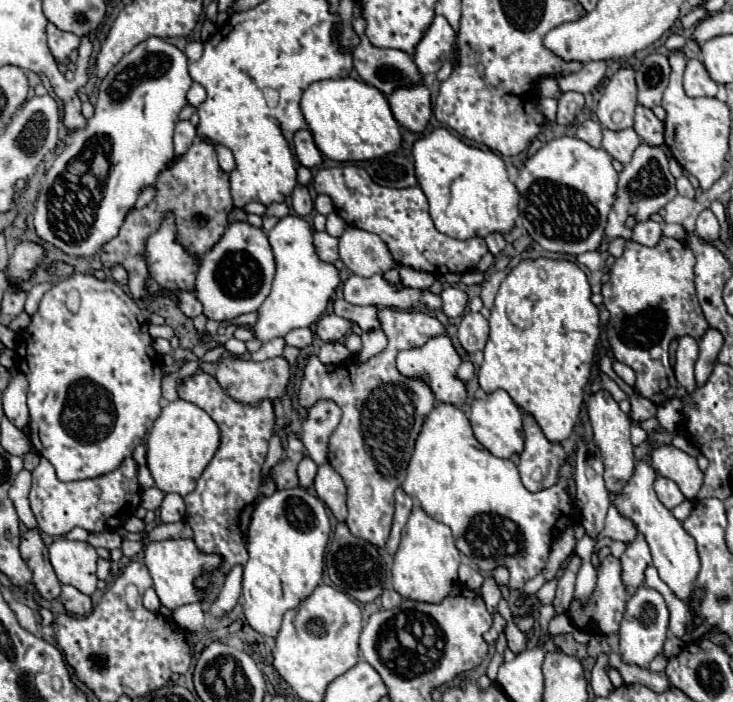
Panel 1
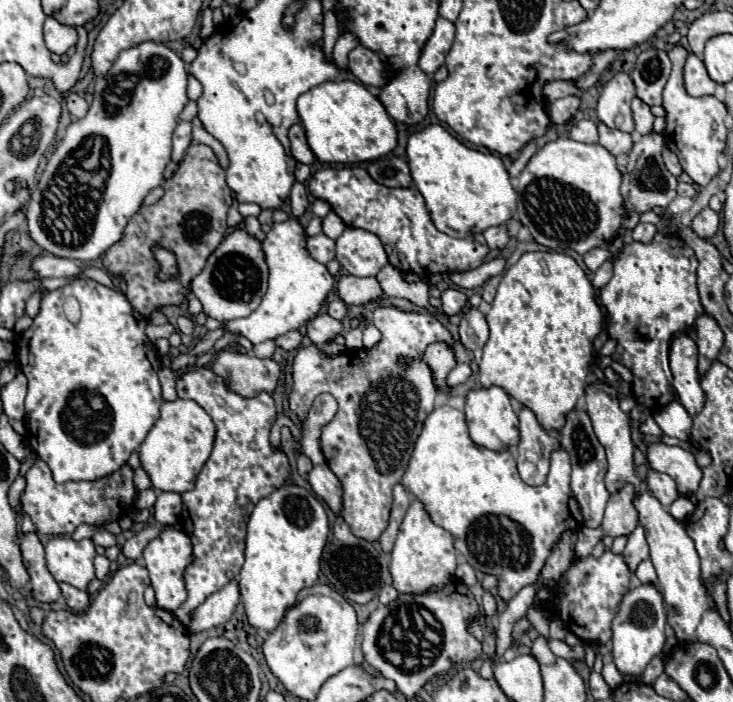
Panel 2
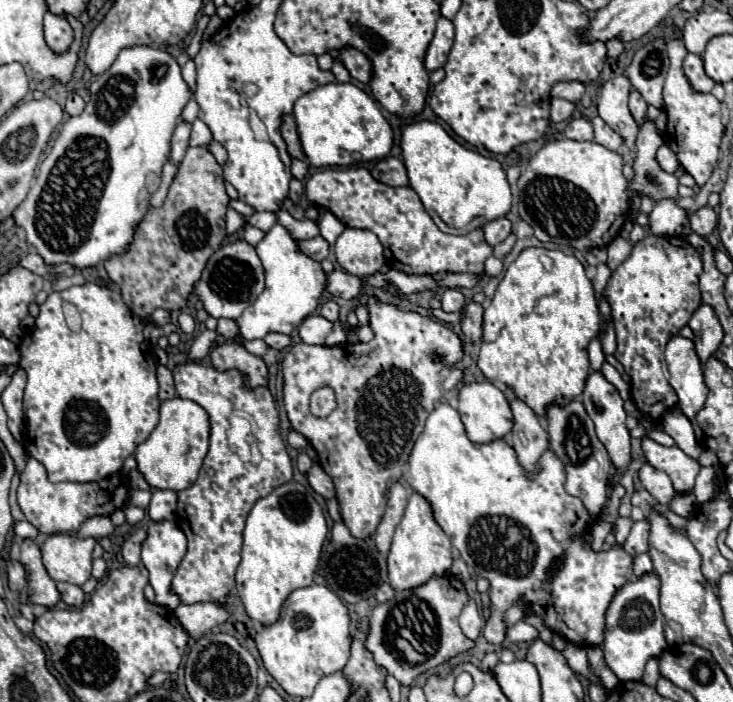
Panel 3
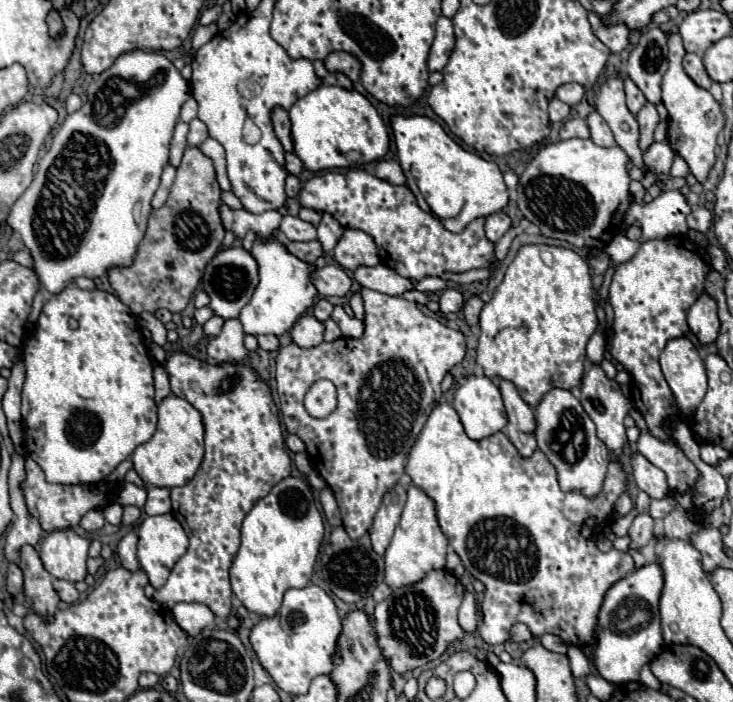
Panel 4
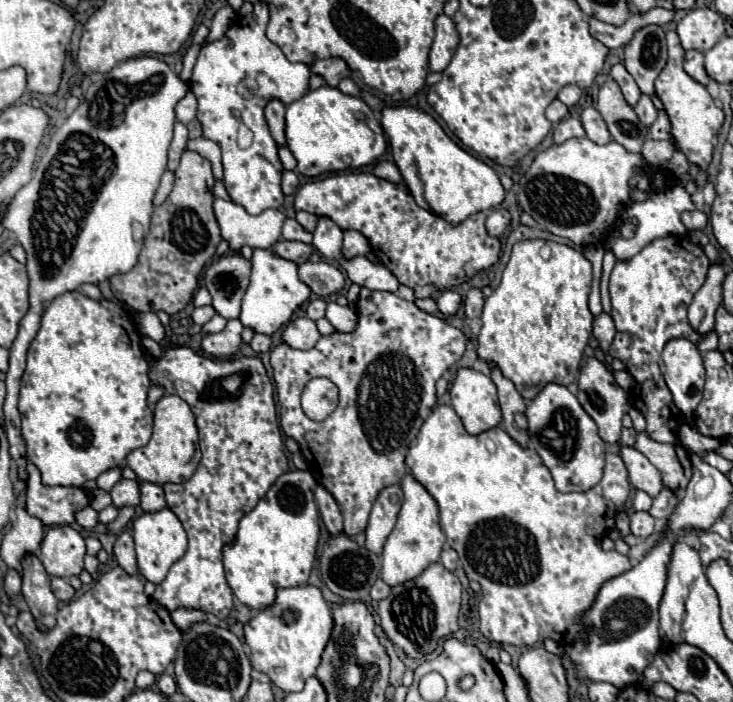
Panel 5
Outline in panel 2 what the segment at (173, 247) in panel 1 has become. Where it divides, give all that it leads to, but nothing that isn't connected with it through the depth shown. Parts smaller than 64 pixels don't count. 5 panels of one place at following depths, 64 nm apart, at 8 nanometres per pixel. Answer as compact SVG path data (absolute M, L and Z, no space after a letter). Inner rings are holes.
M156 246L154 254L156 254L156 260L160 262L160 272L158 272L160 278L168 278L168 276L176 274L176 258L172 256L172 252Z

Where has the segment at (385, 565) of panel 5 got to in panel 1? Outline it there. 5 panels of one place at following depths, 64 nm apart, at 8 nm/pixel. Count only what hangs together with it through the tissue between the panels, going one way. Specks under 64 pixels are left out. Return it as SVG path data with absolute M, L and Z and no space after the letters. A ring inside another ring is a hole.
M414 506L410 512L410 518L402 530L402 540L400 546L394 554L394 564L392 564L392 584L394 590L410 600L442 600L444 596L448 596L448 592L452 590L452 584L456 582L458 576L458 566L460 566L460 552L454 546L454 536L450 532L448 526L432 520L420 506Z

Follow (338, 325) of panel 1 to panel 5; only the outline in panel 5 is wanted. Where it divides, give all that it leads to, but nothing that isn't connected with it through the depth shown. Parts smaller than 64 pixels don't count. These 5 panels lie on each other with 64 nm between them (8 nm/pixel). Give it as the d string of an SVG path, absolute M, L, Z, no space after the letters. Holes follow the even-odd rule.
M298 316L298 318L290 320L282 330L282 342L288 344L290 348L298 348L298 350L314 348L318 338L320 338L320 332L318 332L316 324L312 320L308 320L306 316Z

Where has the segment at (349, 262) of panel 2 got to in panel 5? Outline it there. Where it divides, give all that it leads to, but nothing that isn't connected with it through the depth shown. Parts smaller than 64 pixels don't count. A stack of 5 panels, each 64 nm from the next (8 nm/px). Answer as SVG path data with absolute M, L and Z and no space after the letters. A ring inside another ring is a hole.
M344 232L344 244L342 244L342 254L346 258L352 258L352 256L366 256L370 252L370 244L368 240L364 240L364 236L360 236L360 232Z

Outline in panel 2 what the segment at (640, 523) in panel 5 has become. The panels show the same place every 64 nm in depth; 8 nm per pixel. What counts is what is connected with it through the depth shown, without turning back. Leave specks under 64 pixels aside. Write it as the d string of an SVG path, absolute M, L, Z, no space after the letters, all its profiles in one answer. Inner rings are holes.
M640 524L628 536L628 544L624 548L624 558L628 560L628 566L632 568L632 572L636 570L636 566L642 560L648 558L648 544L646 544L646 536L644 536L644 528Z

